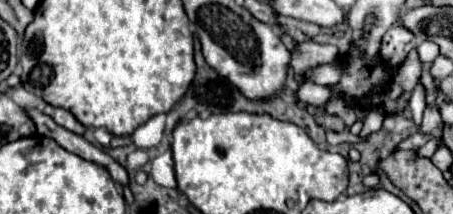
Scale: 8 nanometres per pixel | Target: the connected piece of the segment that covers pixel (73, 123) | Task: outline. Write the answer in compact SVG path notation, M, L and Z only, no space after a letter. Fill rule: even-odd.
M45 105L43 113L47 113L49 117L53 117L53 121L55 121L57 125L61 125L61 127L65 127L65 129L77 133L77 135L83 135L83 131L85 131L85 127L83 127L83 125L81 125L81 123L79 123L71 113L69 113L69 111L65 111L65 109Z

